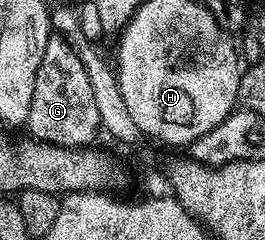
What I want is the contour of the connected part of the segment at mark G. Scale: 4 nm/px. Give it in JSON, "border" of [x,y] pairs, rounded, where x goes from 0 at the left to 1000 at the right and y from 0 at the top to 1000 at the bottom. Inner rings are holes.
{"border":[[[200,154],[174,188],[174,238],[143,271],[143,338],[128,338],[128,421],[113,421],[113,488],[98,517],[140,596],[204,613],[332,613],[385,533],[351,375],[325,283],[242,158]]]}

